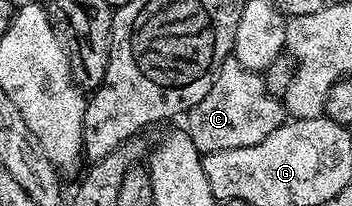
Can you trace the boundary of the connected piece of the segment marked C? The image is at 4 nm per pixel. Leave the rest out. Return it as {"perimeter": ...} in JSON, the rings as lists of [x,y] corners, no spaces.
{"perimeter":[[[233,60],[222,63],[215,73],[212,88],[208,88],[208,96],[204,96],[204,100],[191,108],[184,118],[186,134],[192,144],[196,144],[199,154],[260,144],[264,136],[272,136],[272,132],[276,132],[276,128],[280,128],[287,121],[288,115],[281,101],[270,95],[262,78],[265,77],[259,71],[244,68]]]}

